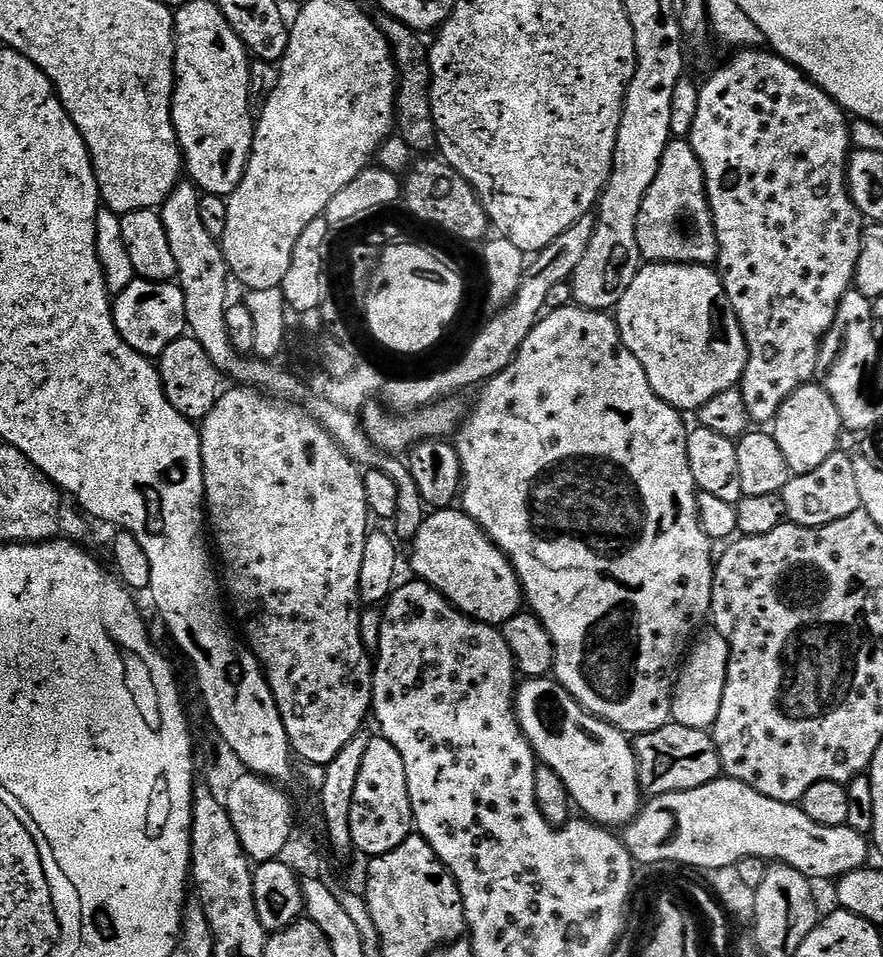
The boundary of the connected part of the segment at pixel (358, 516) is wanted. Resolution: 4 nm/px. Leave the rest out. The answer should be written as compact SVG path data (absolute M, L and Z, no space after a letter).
M232 386L229 392L224 390L219 393L216 404L208 411L198 428L204 467L204 503L211 535L212 532L216 535L215 551L218 553L219 563L220 560L224 563L222 580L226 585L226 596L230 601L231 611L233 608L237 618L244 623L244 632L249 640L247 643L251 651L260 657L260 663L264 665L264 675L268 678L268 685L284 719L286 734L292 744L293 753L299 759L301 756L304 764L326 765L334 762L334 758L338 758L339 752L345 748L346 742L350 742L350 738L360 733L365 727L364 719L367 716L369 719L372 712L374 660L360 637L362 605L358 590L358 573L362 570L362 550L366 550L366 538L370 531L370 525L368 525L370 513L364 472L358 467L356 461L344 455L344 451L336 445L334 438L330 438L330 434L318 423L315 416L305 409L304 413L302 409L288 403L292 402L269 398L263 391L252 386Z

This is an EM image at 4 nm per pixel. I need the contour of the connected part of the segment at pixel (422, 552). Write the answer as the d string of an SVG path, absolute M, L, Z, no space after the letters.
M459 507L429 511L410 548L415 575L441 592L462 615L503 626L525 607L524 590L508 556Z

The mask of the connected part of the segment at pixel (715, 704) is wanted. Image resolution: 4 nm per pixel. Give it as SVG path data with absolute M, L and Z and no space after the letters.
M701 631L695 637L686 659L678 669L672 690L672 720L682 726L711 729L722 706L722 690L726 690L728 643L721 632Z

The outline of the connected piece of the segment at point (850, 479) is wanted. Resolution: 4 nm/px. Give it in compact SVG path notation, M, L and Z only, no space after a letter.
M844 450L830 454L818 470L810 470L810 474L793 476L788 480L779 497L784 504L787 523L803 528L821 528L830 522L838 522L838 518L847 518L849 514L861 511L852 456Z

